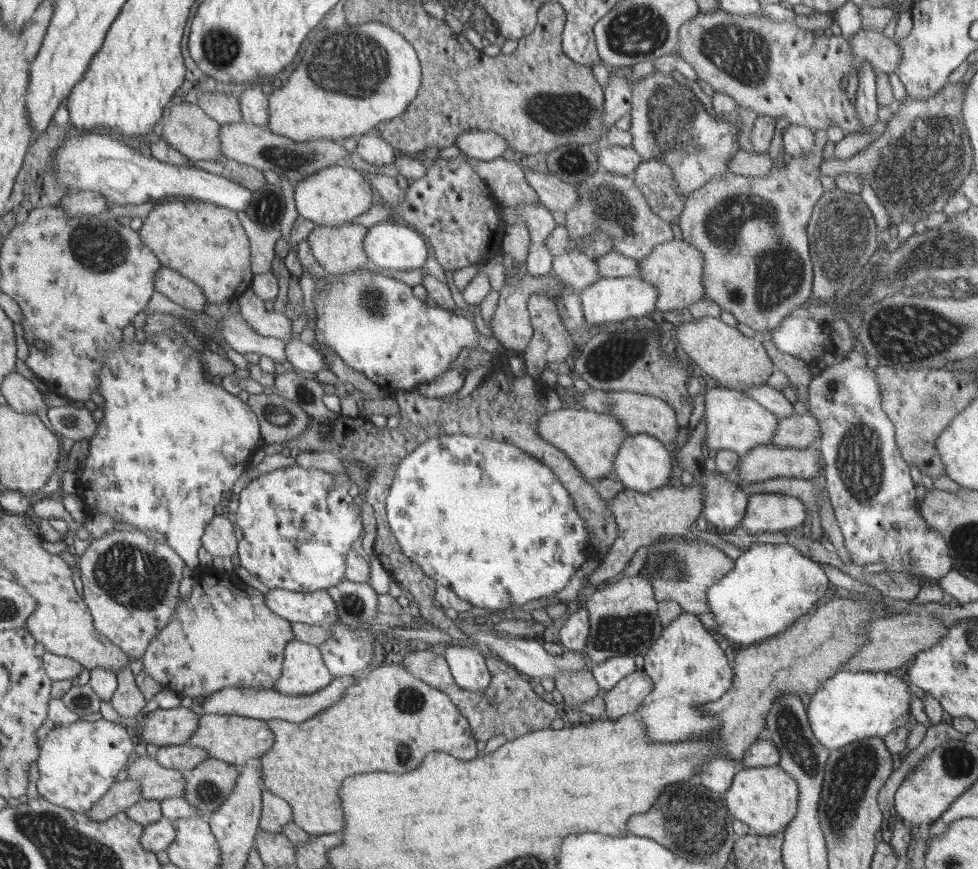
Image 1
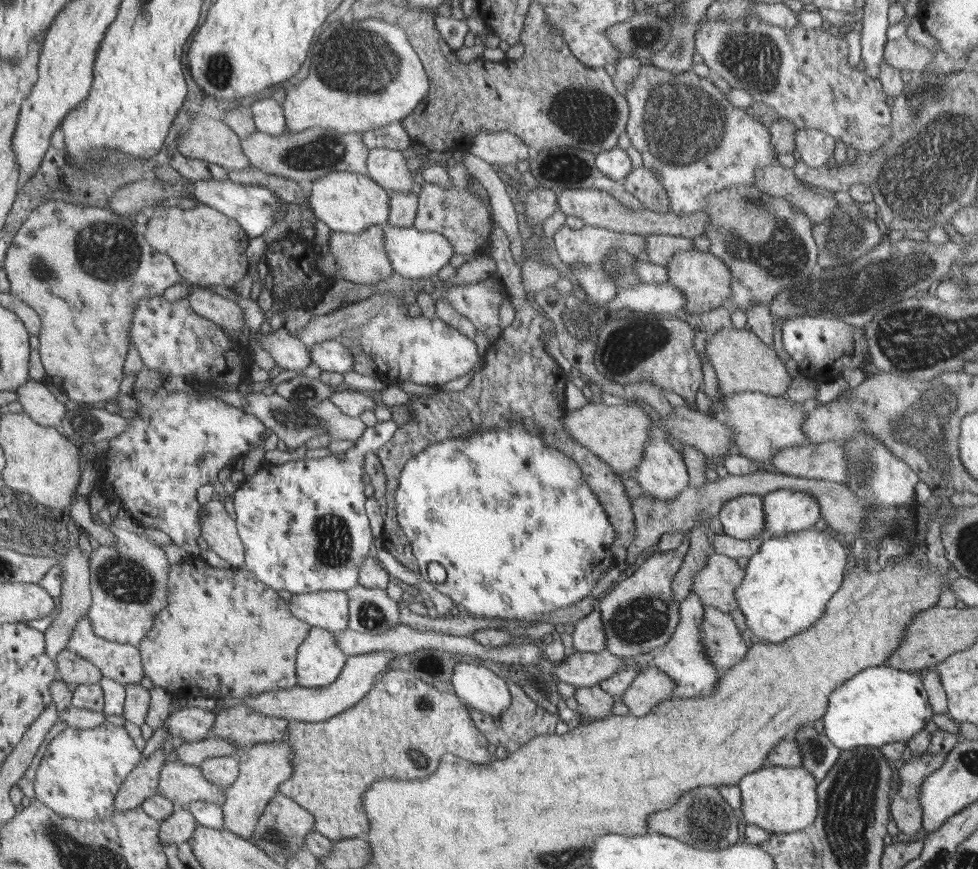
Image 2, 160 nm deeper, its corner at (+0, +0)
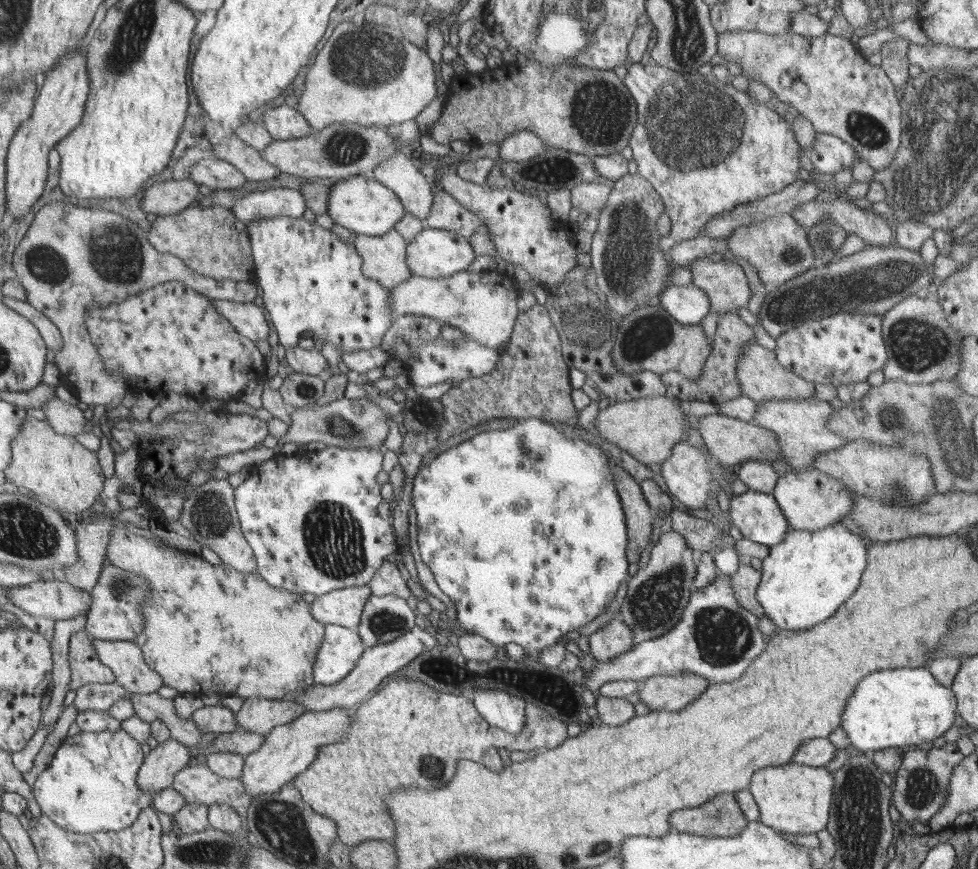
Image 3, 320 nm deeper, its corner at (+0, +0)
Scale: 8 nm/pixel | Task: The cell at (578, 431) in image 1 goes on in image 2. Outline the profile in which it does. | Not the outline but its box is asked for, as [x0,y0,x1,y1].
[562,402,654,475]

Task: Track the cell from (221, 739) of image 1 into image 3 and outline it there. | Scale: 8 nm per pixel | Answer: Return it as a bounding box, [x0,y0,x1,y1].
[238,697,306,735]

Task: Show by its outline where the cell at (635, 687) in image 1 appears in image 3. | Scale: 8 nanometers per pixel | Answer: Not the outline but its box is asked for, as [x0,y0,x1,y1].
[634,672,708,712]

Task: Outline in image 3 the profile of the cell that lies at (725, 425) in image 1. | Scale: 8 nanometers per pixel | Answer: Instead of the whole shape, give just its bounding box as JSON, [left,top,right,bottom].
[754,398,848,469]

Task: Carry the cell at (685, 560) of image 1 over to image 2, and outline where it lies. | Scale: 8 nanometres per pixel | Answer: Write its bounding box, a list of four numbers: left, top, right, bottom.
[691,552,745,613]

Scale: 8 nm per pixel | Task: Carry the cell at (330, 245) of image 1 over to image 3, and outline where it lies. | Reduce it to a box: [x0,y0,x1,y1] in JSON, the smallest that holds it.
[353,229,412,289]

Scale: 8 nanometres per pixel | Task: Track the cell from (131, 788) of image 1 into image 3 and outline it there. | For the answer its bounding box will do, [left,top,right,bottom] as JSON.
[138,738,190,793]

